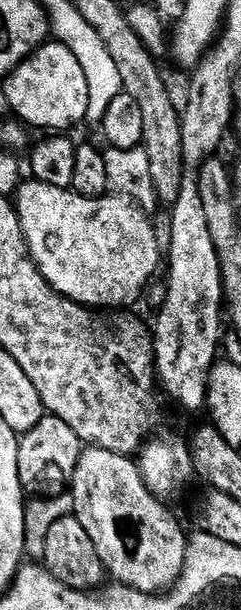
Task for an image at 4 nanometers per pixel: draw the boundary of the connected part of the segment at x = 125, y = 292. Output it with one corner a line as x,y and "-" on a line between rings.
46,183
46,223
38,223
38,219
26,219
30,236
26,238
26,244
30,247
30,255
34,258
34,264
38,266
38,272
50,282
64,297
82,304
83,307
91,309
126,309
142,295
142,290
146,287
146,282
158,271
158,235
154,232
154,227
150,224
151,216
144,212
133,199
125,198
119,194
107,193
100,196
80,195
70,187
57,187

